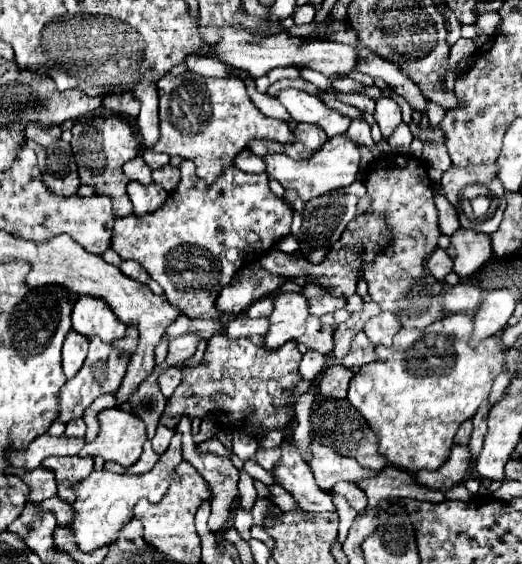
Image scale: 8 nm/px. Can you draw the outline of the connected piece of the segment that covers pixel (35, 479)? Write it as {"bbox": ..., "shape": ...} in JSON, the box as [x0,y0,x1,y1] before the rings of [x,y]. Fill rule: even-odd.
{"bbox":[21,467,57,503],"shape":[[[37,467],[33,471],[25,471],[21,475],[21,479],[29,485],[29,501],[31,503],[41,503],[43,499],[57,495],[55,475],[43,467]]]}

